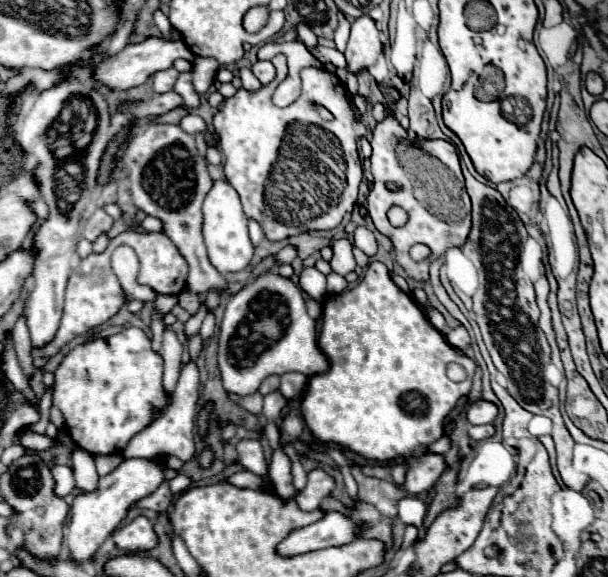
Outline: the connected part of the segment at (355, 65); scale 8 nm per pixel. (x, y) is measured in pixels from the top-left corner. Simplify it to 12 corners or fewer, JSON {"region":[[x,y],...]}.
{"region":[[368,16],[352,22],[346,70],[358,74],[376,64],[380,32]]}

